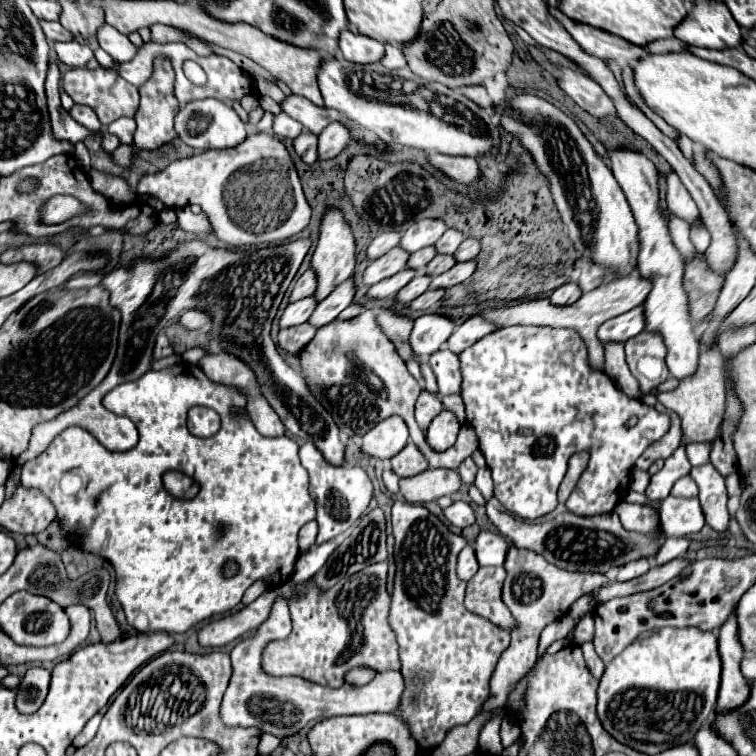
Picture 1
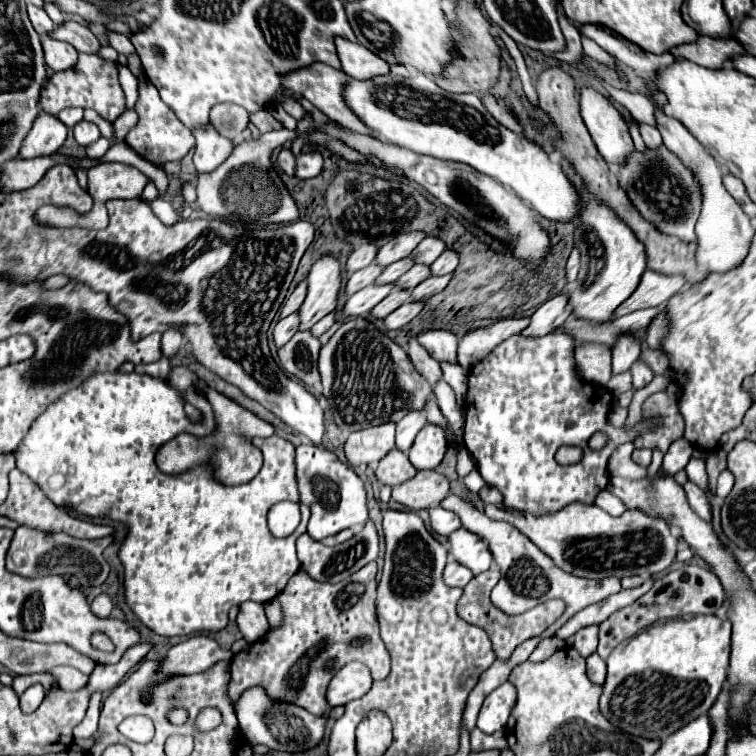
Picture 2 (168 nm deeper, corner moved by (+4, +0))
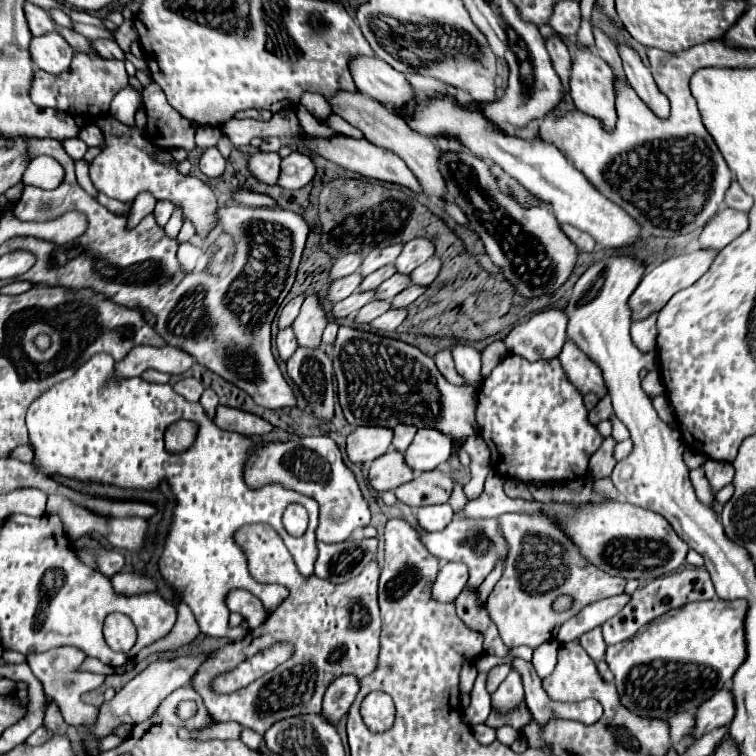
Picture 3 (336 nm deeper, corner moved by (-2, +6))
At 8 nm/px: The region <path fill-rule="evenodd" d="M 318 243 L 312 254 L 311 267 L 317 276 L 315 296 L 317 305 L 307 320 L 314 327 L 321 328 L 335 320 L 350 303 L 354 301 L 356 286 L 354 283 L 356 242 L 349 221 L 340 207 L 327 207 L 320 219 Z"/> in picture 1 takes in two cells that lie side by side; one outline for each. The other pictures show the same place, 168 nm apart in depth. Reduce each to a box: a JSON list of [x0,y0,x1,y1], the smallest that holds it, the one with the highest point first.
[[311,207,356,301],[307,273,356,328]]

